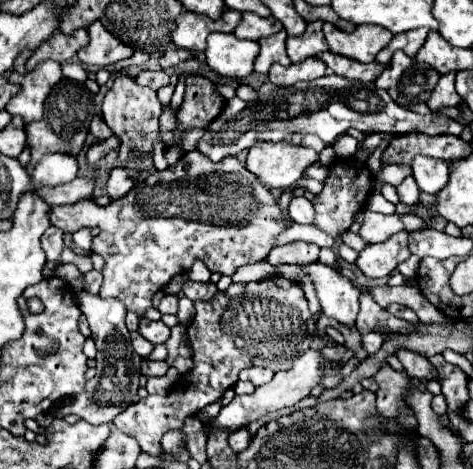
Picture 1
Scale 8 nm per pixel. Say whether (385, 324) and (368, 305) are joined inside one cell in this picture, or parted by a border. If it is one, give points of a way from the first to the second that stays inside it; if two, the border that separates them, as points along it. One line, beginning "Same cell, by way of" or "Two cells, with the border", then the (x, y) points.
Same cell, by way of (377, 314)

